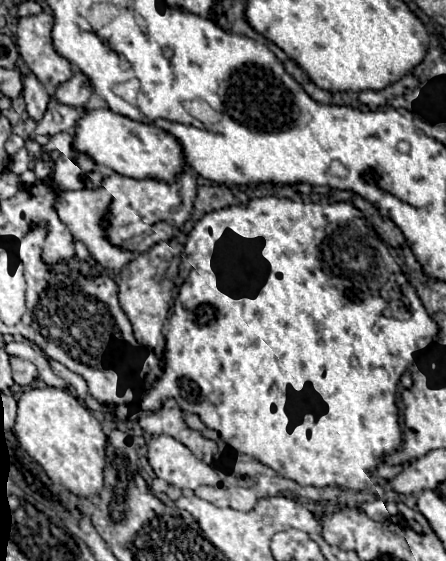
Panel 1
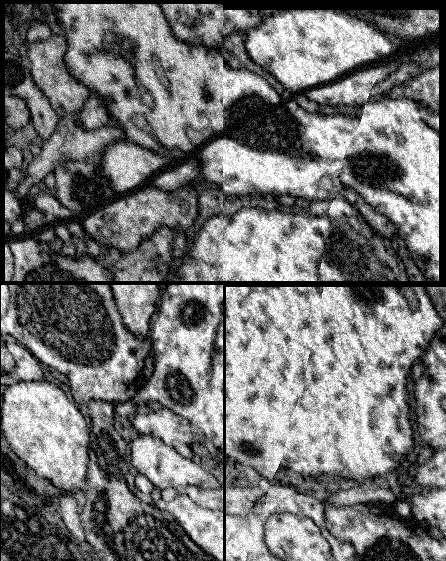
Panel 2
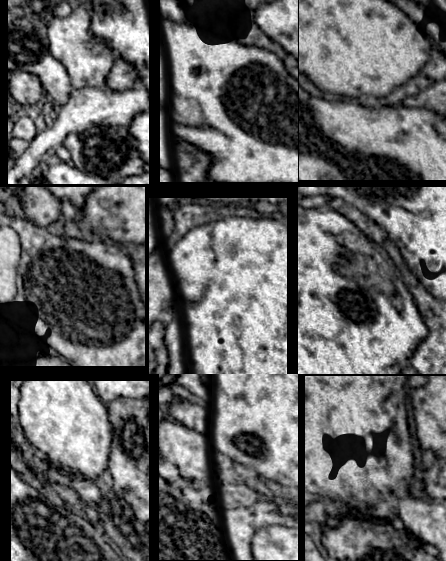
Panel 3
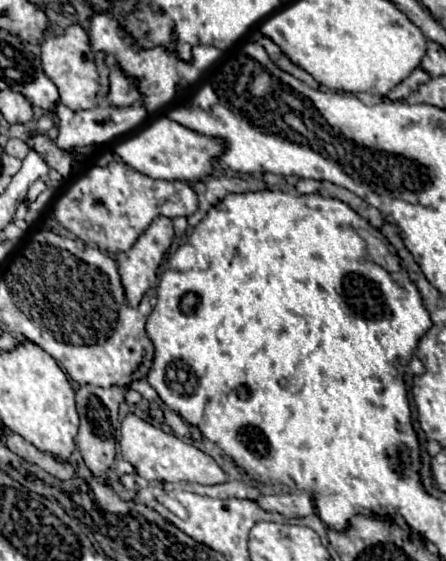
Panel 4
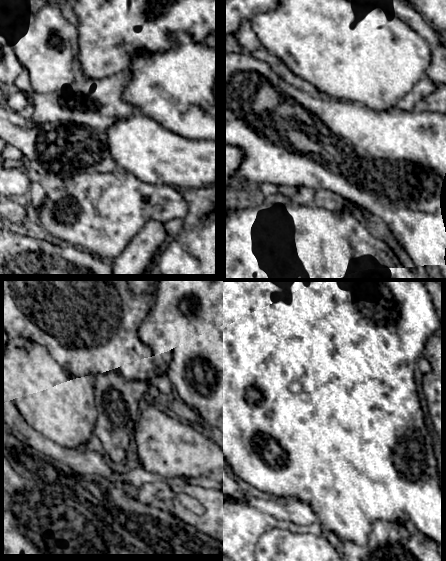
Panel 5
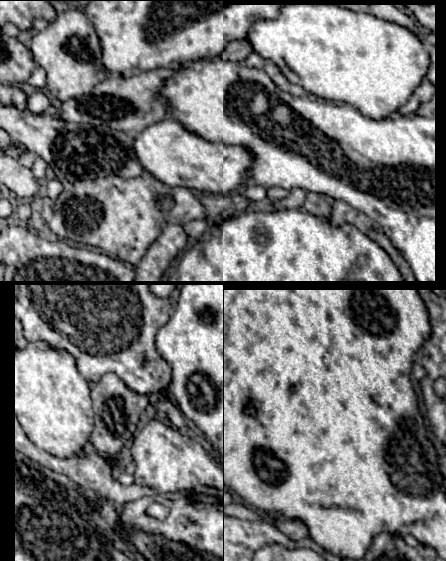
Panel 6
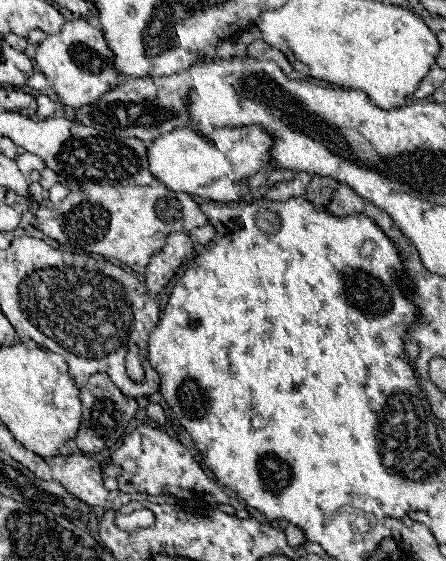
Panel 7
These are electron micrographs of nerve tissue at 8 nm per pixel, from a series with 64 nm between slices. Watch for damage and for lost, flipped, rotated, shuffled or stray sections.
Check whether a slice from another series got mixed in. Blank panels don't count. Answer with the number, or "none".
none

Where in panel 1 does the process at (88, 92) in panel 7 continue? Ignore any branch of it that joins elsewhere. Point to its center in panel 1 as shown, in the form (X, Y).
(35, 33)

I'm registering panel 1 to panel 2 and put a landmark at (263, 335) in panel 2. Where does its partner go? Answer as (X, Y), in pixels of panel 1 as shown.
(261, 322)

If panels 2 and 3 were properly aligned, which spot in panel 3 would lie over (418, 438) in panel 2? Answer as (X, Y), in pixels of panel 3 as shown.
(413, 451)

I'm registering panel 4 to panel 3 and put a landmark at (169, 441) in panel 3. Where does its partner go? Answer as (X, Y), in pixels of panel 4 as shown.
(136, 441)

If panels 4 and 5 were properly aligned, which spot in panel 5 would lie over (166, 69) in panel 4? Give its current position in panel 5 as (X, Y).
(131, 48)

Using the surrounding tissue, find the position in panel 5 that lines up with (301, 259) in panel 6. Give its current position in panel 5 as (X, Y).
(305, 255)

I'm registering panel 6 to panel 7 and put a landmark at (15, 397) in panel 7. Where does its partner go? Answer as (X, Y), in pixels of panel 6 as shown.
(25, 391)

